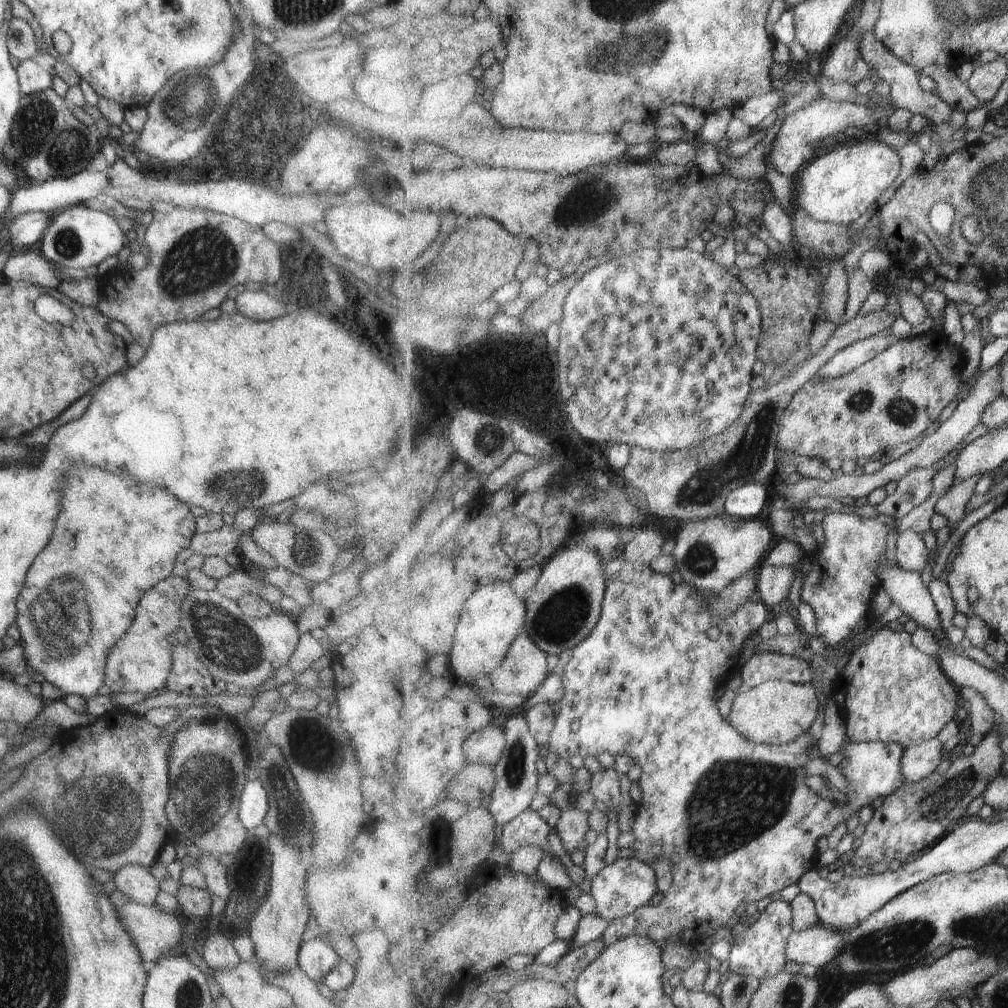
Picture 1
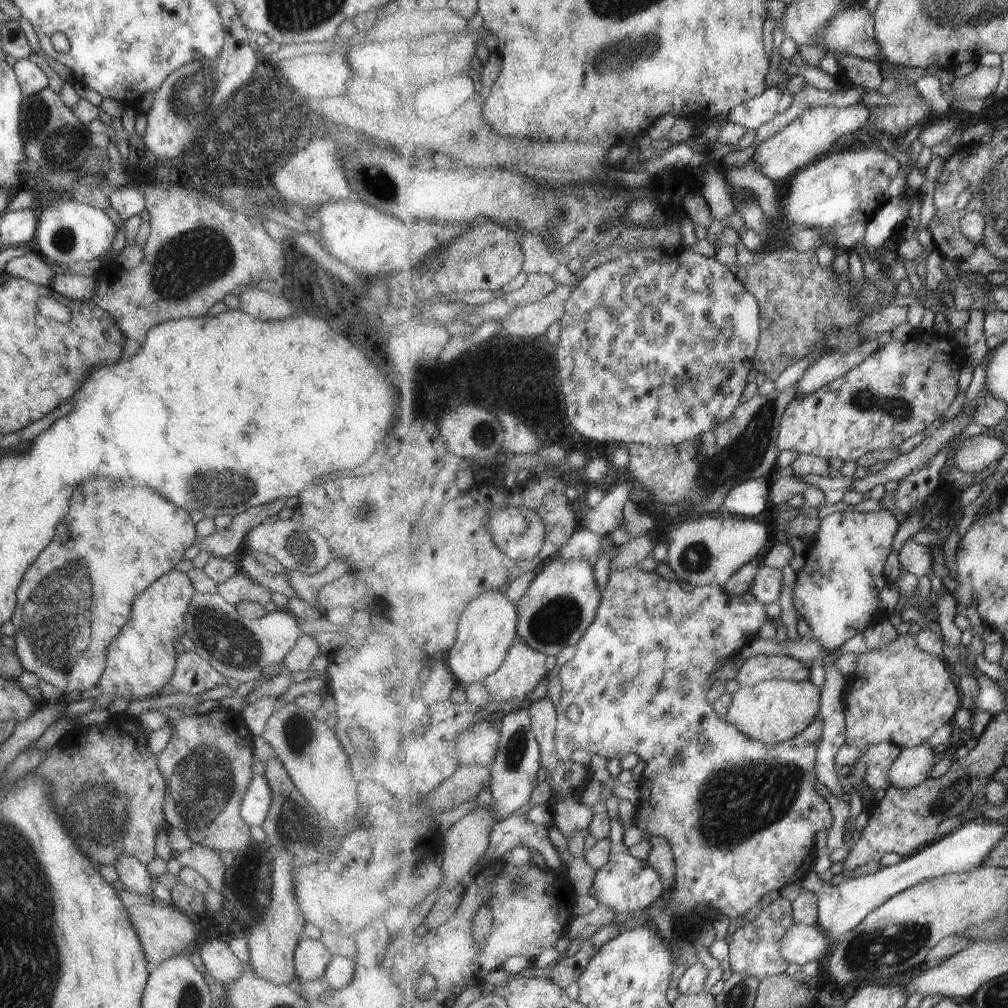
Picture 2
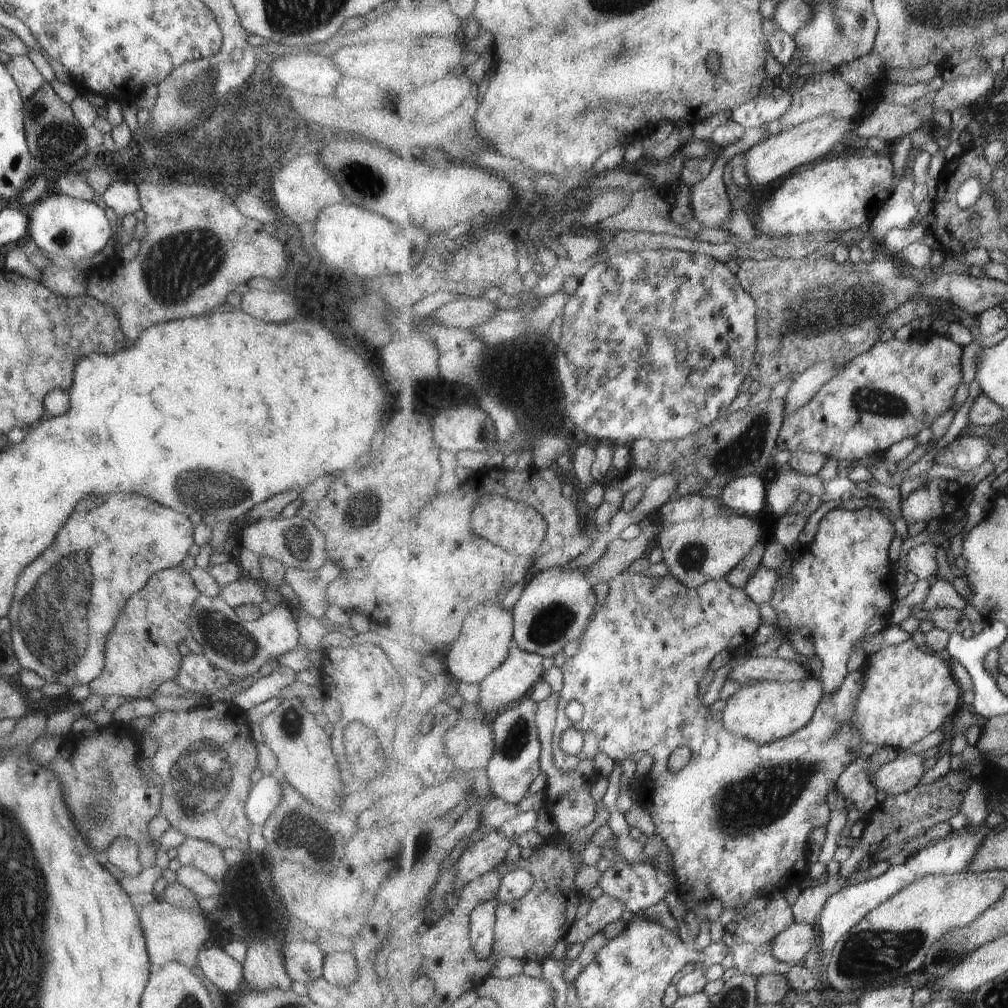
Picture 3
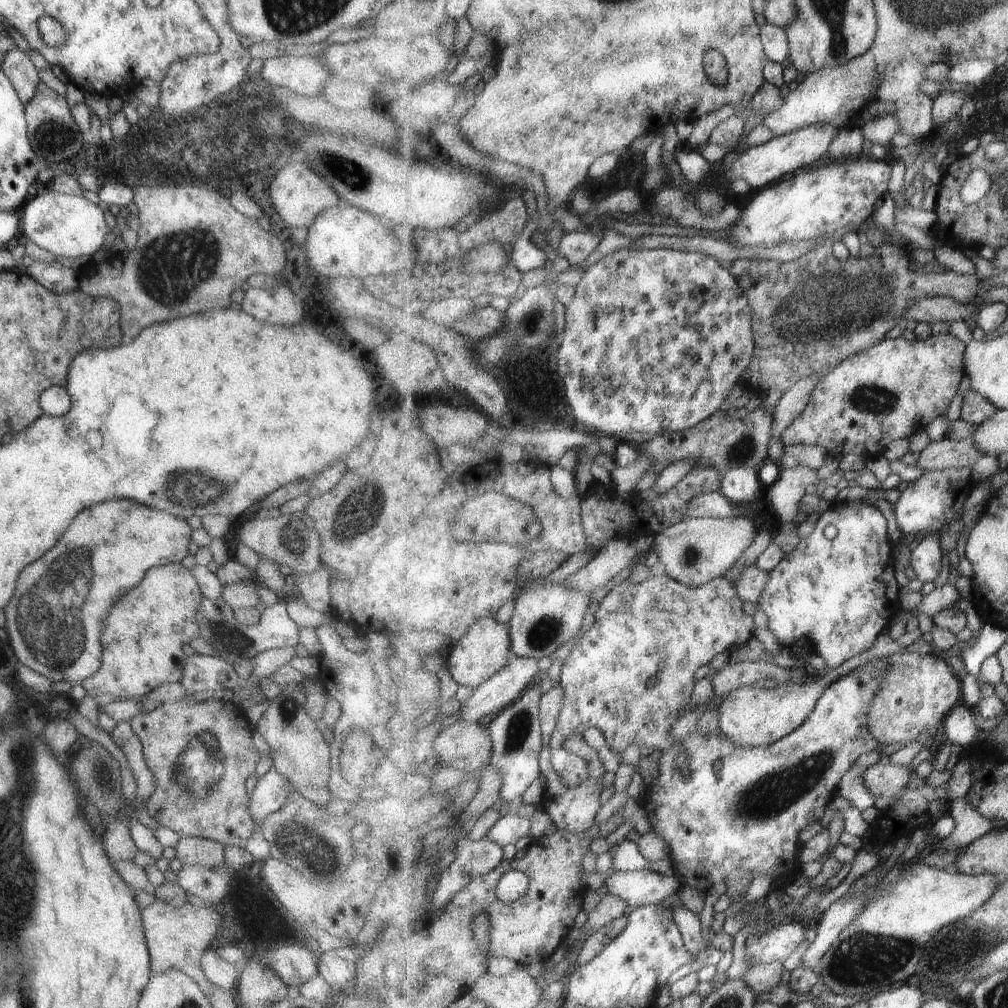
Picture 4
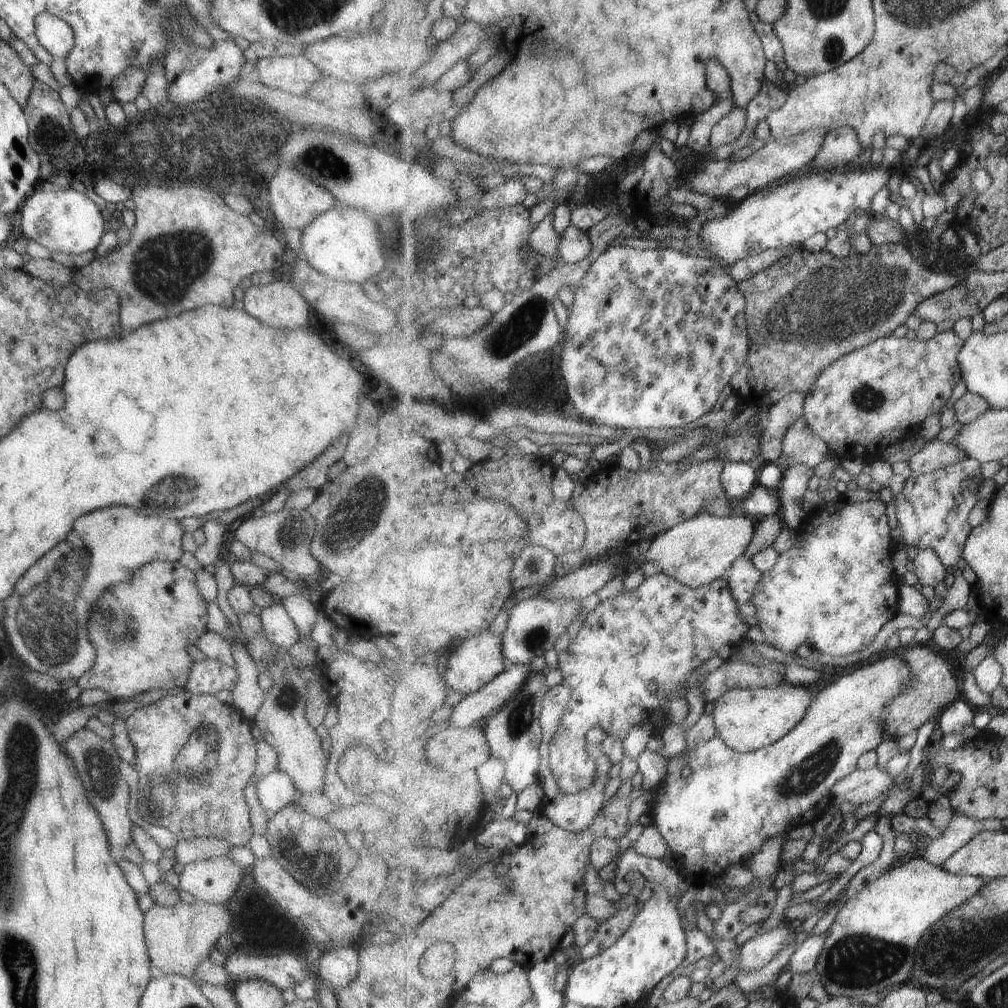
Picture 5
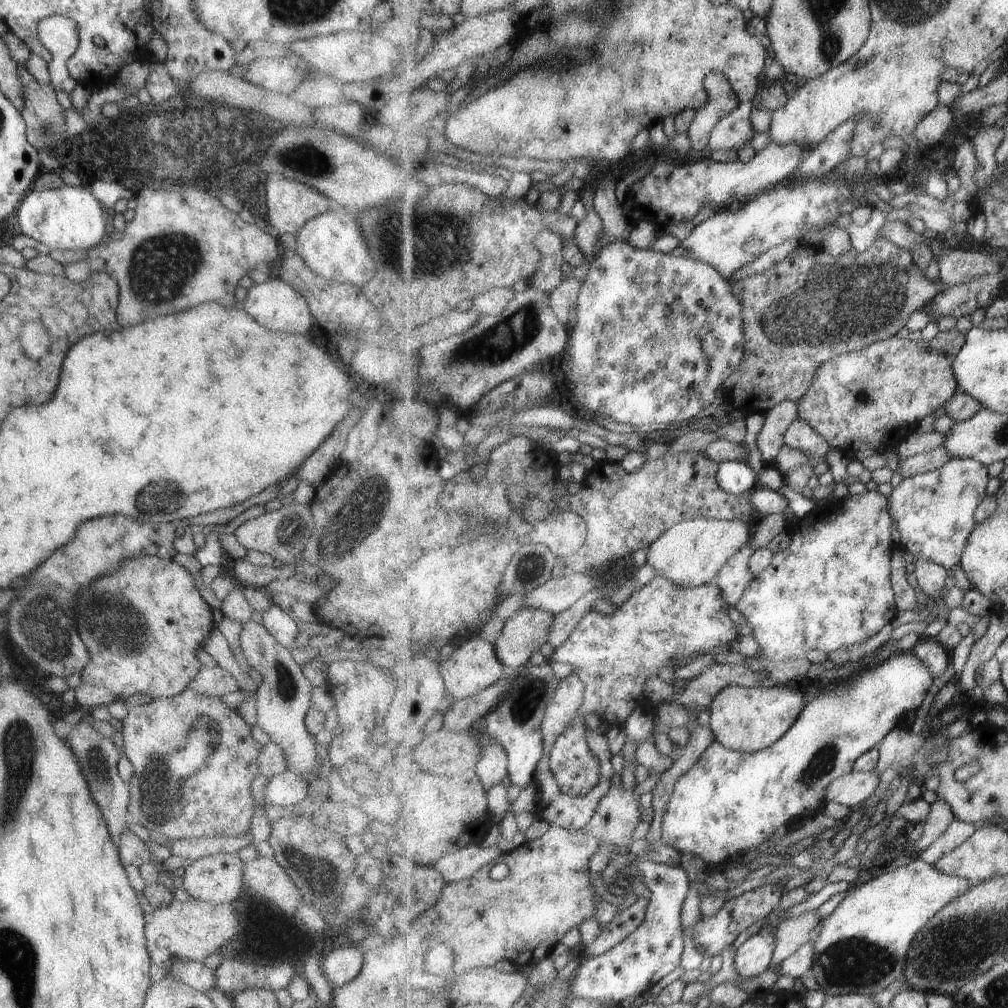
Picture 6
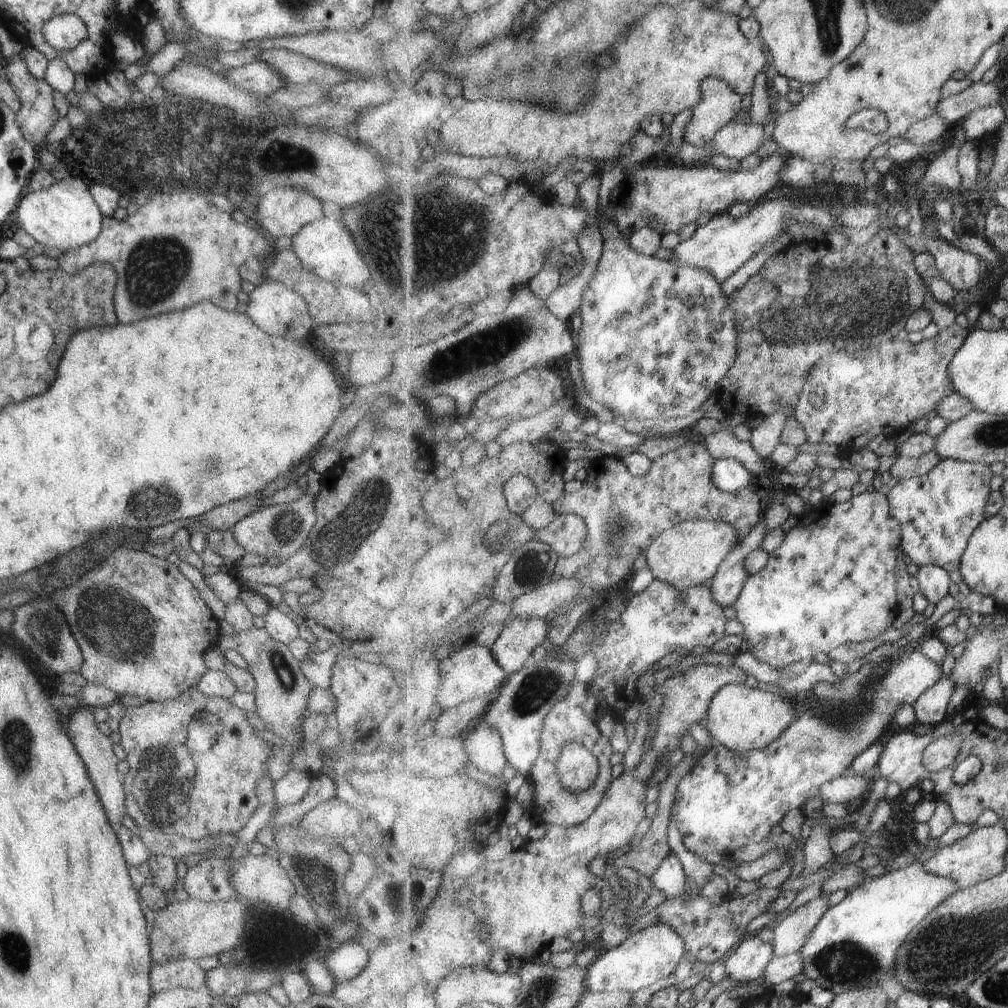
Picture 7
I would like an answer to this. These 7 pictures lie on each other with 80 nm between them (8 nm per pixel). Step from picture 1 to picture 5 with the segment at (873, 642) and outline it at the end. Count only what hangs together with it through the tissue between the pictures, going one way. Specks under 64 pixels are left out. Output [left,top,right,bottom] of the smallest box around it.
[881,644,959,740]

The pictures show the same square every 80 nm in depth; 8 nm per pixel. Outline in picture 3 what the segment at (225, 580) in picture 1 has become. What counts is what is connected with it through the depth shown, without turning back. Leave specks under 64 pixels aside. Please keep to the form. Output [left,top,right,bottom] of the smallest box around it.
[218,575,265,609]

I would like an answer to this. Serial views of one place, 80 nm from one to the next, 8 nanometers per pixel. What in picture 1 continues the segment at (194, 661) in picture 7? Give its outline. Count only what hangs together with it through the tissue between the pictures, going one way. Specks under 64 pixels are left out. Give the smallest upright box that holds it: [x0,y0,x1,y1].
[103,574,190,697]

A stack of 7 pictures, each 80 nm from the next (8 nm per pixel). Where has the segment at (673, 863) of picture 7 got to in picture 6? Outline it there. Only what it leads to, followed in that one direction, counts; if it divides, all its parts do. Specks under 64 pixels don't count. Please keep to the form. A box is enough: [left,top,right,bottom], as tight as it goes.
[572,860,691,1007]

